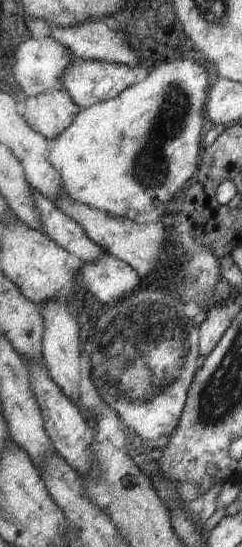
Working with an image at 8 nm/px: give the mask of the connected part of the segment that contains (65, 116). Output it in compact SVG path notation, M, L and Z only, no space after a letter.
M66 89L29 97L22 105L27 122L49 142L63 134L75 122L82 109Z

